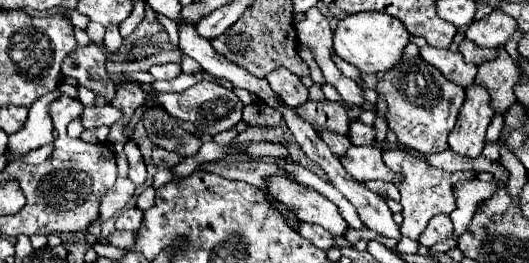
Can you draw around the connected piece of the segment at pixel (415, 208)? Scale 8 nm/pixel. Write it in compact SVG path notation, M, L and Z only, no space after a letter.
M385 150L383 152L383 162L393 170L401 174L401 184L399 184L399 192L401 192L401 206L403 206L403 224L401 224L401 234L409 236L413 240L417 240L417 236L425 230L427 222L439 214L439 212L447 212L451 214L455 210L455 196L453 196L453 184L459 180L471 180L475 178L475 172L443 172L437 170L401 150Z

